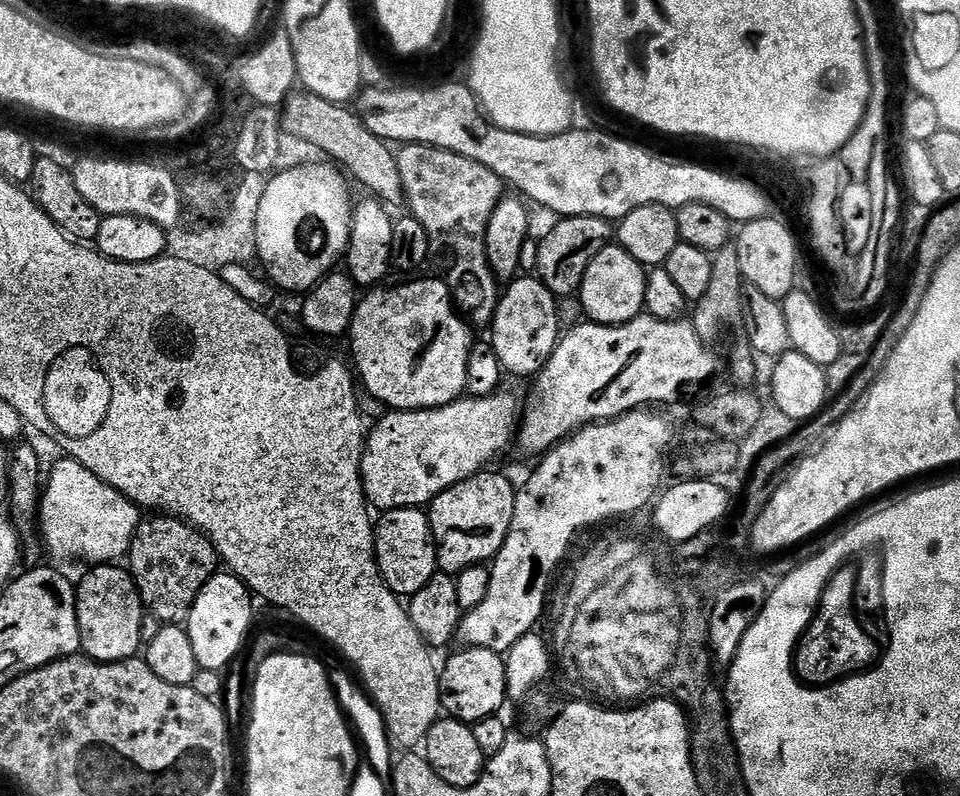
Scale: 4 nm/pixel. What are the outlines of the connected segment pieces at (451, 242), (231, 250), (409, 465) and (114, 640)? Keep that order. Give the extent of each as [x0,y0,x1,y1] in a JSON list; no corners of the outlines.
[[396,144,506,329],[168,172,268,272],[360,390,522,510],[76,564,146,664]]

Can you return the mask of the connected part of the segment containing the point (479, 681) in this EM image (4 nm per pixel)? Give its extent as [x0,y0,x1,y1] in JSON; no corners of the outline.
[439,646,509,726]

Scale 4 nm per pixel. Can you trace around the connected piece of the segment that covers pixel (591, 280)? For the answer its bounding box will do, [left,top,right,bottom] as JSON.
[578,242,648,324]

